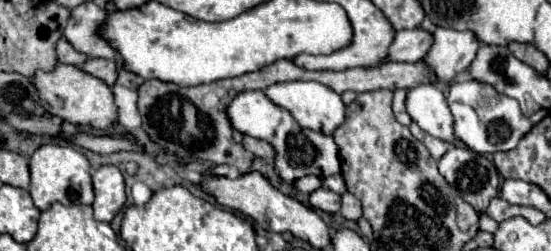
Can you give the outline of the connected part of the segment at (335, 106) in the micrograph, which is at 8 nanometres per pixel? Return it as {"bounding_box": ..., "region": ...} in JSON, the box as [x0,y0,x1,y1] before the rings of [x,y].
{"bounding_box":[266,81,344,133],"region":[[[292,81],[292,83],[276,83],[266,89],[266,97],[274,101],[278,107],[288,109],[292,117],[308,129],[314,131],[324,131],[324,133],[334,133],[338,125],[344,121],[344,103],[338,93],[330,91],[322,83],[316,81]]]}

